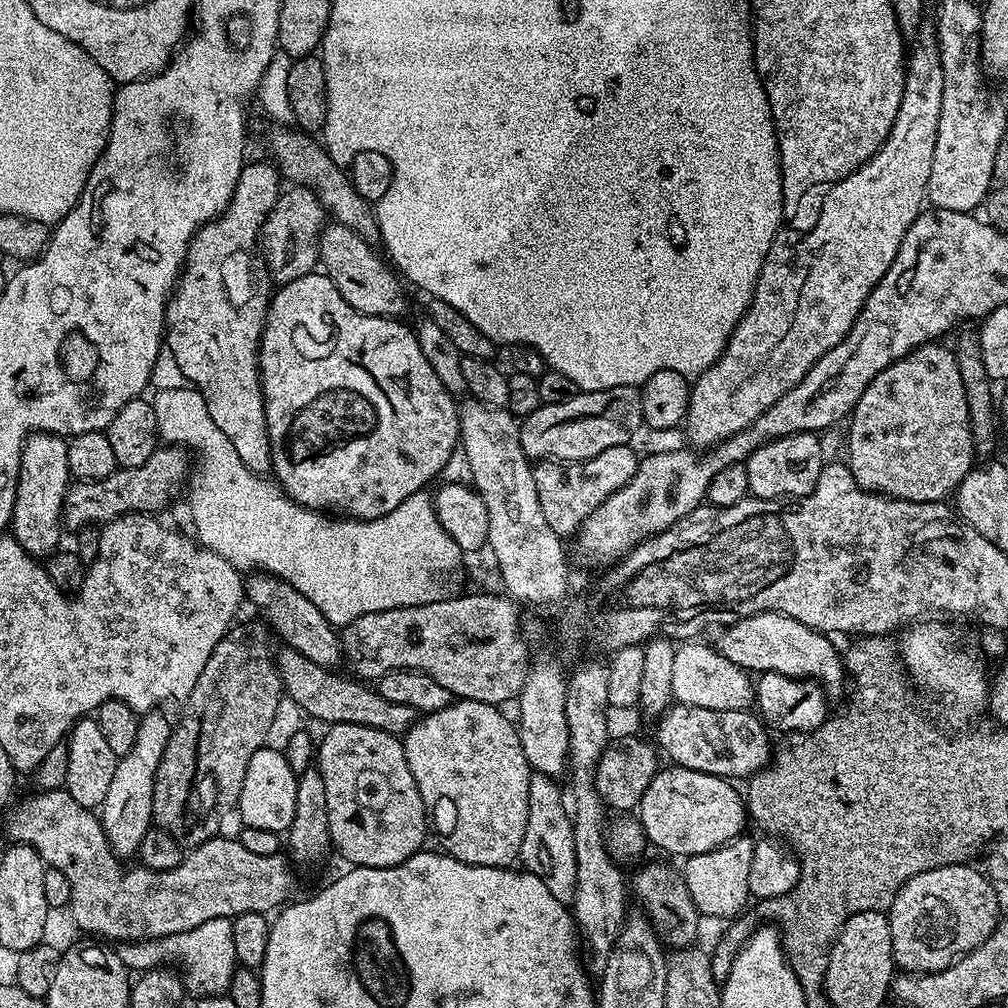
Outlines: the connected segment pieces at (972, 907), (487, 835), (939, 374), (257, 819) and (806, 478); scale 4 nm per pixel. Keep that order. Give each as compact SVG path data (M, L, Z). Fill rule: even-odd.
M965 862L926 870L907 880L902 890L898 890L892 907L886 912L892 935L892 958L897 969L908 974L941 972L967 952L973 952L978 945L986 942L986 938L990 938L996 929L996 921L1002 916L1000 900L996 897L998 888L979 867L976 869L972 866Z
M456 698L442 710L421 715L416 723L408 727L407 732L402 737L404 753L406 754L406 766L410 766L410 774L414 774L414 782L418 786L418 794L422 794L422 802L424 803L424 809L428 811L431 831L434 836L436 832L437 838L440 839L441 845L439 844L439 847L447 855L454 857L455 860L462 861L463 864L490 866L491 868L506 868L515 865L520 855L522 834L526 834L526 830L530 826L527 822L527 791L530 790L533 773L528 767L528 759L522 750L522 742L520 741L517 725L513 721L511 724L500 712L503 711L494 704Z
M940 342L924 344L879 372L866 386L862 398L858 398L852 407L852 415L846 427L846 463L854 474L854 482L858 482L858 486L866 492L878 492L893 500L939 504L955 493L957 486L974 467L974 449L966 410L966 390L962 390L962 374L958 374L955 351L951 347L943 348Z
M265 746L254 750L250 757L250 766L246 766L246 778L242 778L242 794L238 805L240 824L254 830L270 830L281 834L287 833L294 822L294 806L298 799L298 775L290 770L283 751L279 747Z
M799 432L769 440L746 461L748 491L757 500L783 501L783 496L799 498L809 496L818 482L826 463L824 448L820 445L821 437L815 432Z

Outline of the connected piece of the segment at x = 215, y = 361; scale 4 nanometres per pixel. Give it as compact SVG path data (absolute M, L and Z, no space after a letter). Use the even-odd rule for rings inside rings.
M249 163L240 171L232 203L213 223L198 229L189 244L188 259L184 261L166 309L166 346L173 352L179 369L186 374L191 387L198 389L202 398L206 398L210 418L214 418L218 430L234 442L234 454L238 454L238 458L242 458L244 465L252 472L261 474L267 473L272 466L264 395L260 385L260 336L264 333L264 319L268 317L270 280L262 274L261 261L252 251L257 251L260 228L268 221L281 191L282 177L275 165L270 164L267 168L264 164Z

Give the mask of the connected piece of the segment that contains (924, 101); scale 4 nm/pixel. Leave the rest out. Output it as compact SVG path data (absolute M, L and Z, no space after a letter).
M921 27L916 45L911 45L904 74L904 97L898 106L894 126L884 145L856 172L827 189L820 204L816 225L797 244L788 241L787 231L777 232L758 274L756 289L746 314L730 334L722 354L691 385L688 414L682 425L688 431L687 443L696 450L707 450L746 430L782 394L786 394L854 326L866 298L890 270L906 230L918 218L926 200L930 162L934 162L934 142L938 142L938 114L942 114L942 58L936 34L931 27Z

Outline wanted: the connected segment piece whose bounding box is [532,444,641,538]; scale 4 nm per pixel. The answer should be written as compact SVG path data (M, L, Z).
M632 444L610 446L610 450L602 450L589 460L575 462L557 462L546 460L533 467L534 486L538 489L538 502L542 505L542 514L546 514L546 523L550 530L562 538L571 537L580 531L580 524L587 516L594 514L610 494L614 494L630 478L634 478L634 470L639 466L641 457L636 456Z

